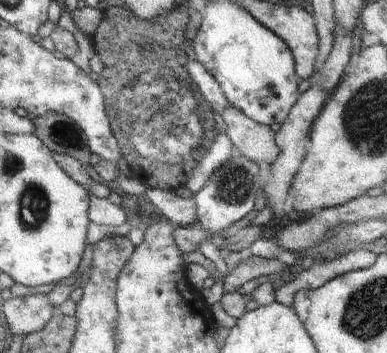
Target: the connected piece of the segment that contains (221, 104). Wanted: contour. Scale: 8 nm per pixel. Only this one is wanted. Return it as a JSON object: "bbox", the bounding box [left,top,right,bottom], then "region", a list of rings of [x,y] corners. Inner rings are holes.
{"bbox":[187,60,231,116],"region":[[[191,60],[187,67],[195,78],[196,84],[200,86],[201,92],[208,98],[211,105],[216,107],[216,112],[223,116],[223,112],[231,105],[231,102],[218,79],[200,61]]]}

